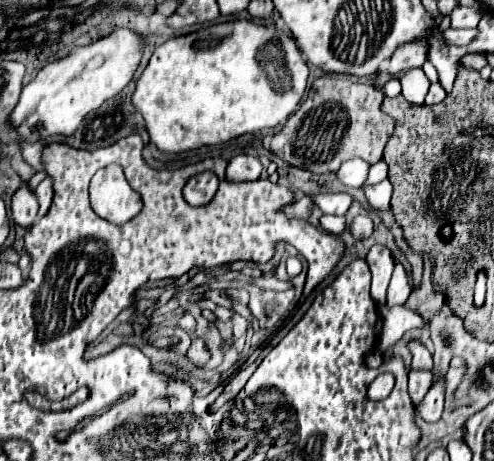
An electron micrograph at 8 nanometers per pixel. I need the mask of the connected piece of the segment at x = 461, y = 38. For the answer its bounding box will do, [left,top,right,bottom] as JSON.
[443,29,477,45]

